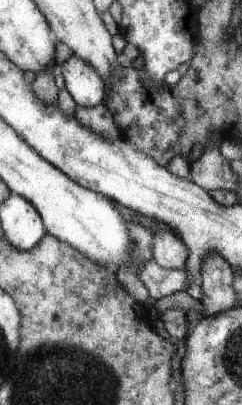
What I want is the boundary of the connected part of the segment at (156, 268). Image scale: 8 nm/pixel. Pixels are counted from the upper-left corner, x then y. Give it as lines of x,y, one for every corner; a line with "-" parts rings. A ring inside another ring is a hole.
153,260
145,262
136,272
136,276
146,286
153,300
170,296
175,292
184,292
190,286
186,267
183,270
166,270

